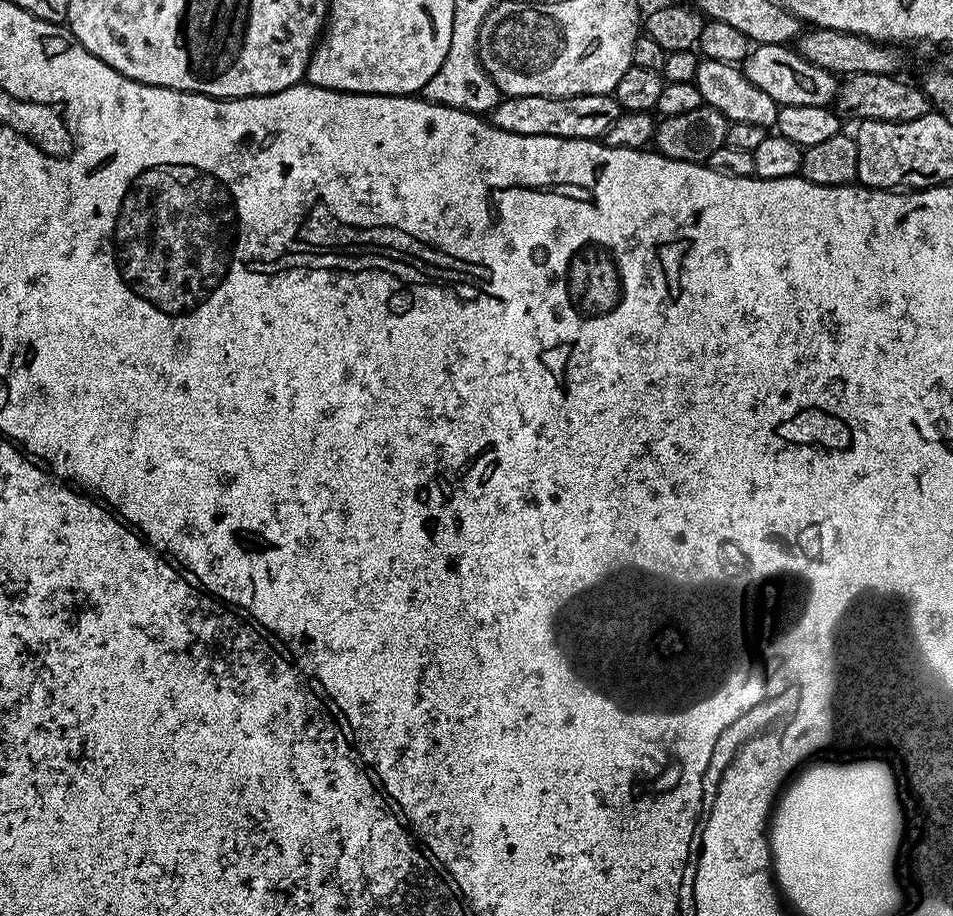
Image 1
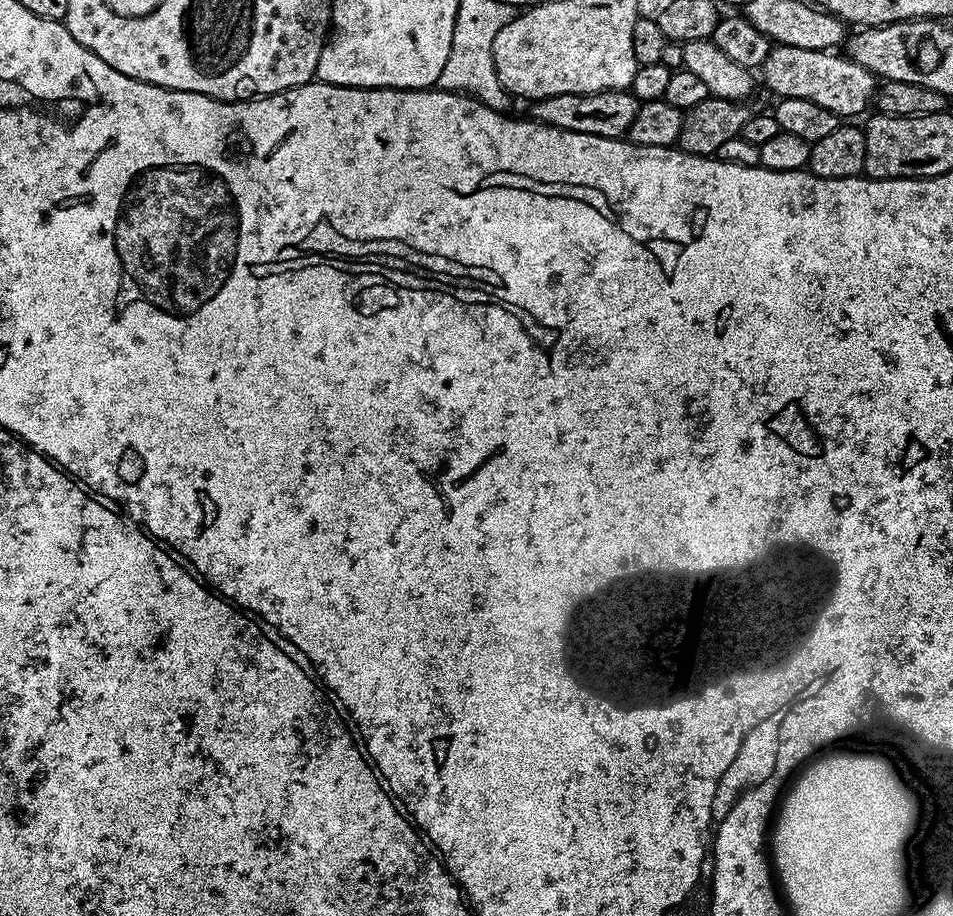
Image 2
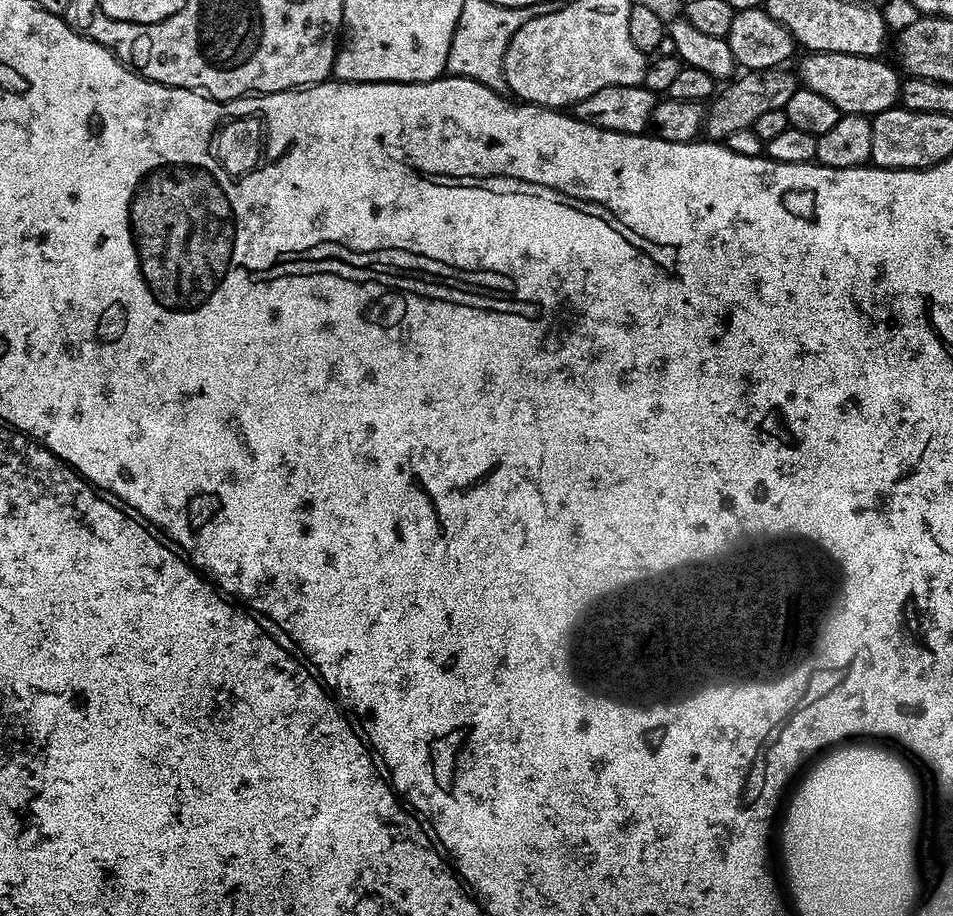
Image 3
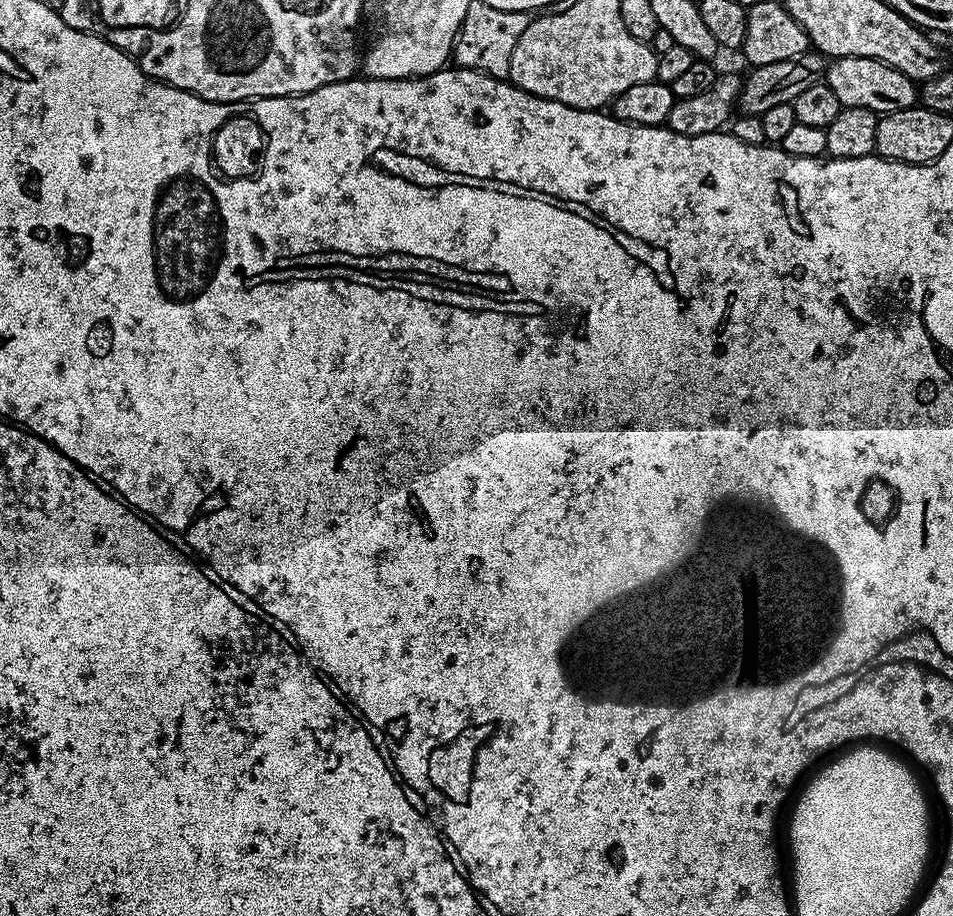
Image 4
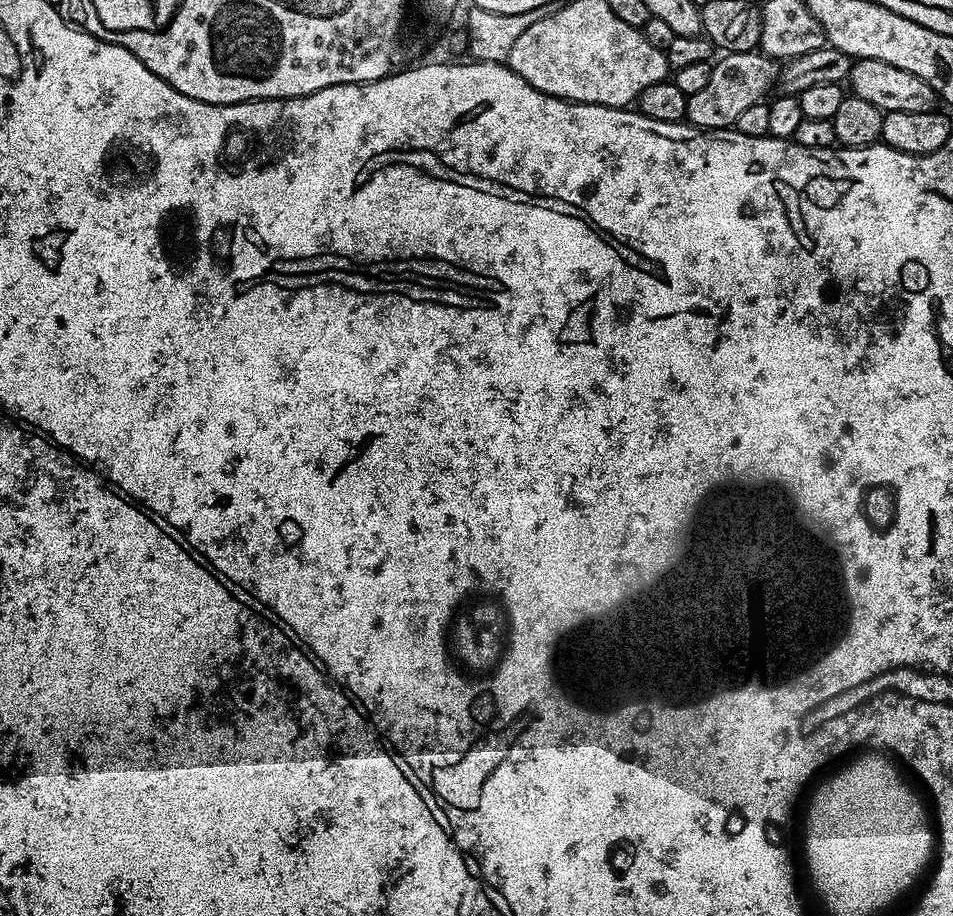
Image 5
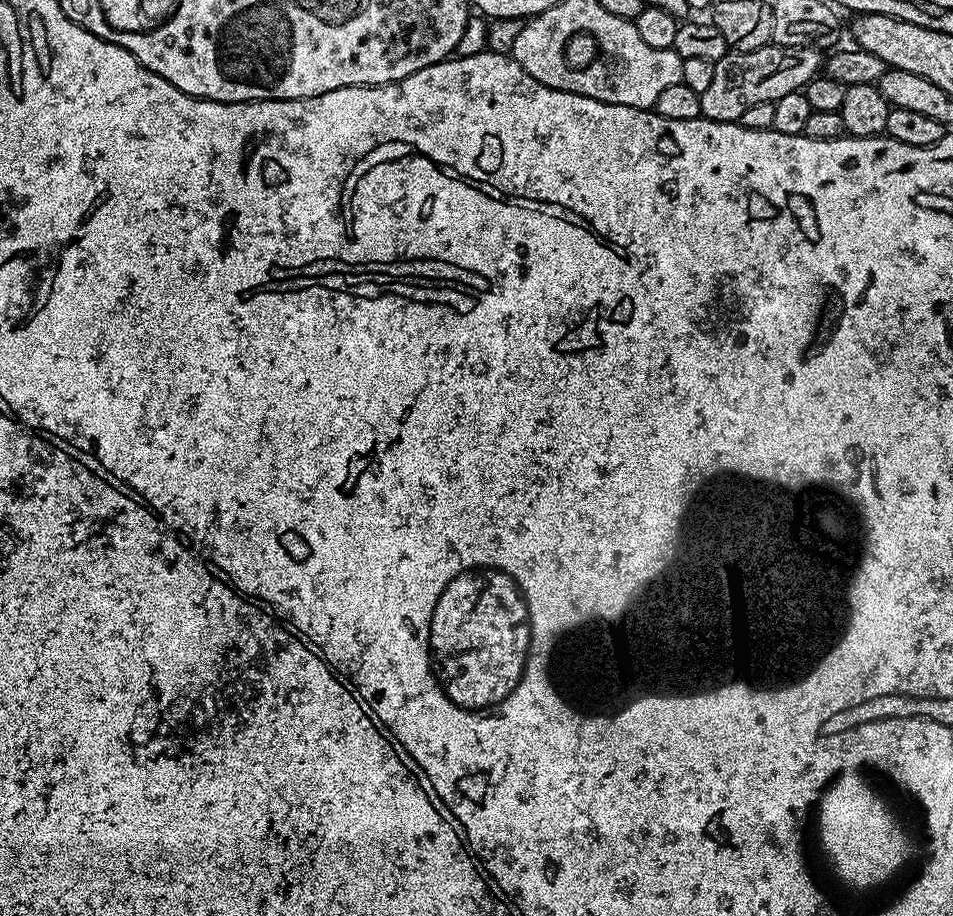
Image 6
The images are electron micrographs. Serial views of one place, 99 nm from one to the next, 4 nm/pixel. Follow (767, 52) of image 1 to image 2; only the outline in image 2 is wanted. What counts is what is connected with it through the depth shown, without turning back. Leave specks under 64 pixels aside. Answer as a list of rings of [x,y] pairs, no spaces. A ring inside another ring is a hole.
[[[785,44],[772,47],[758,72],[764,75],[764,84],[773,92],[773,97],[807,98],[818,106],[826,106],[826,110],[841,118],[856,118],[852,116],[870,108],[878,87],[877,77],[870,70],[849,60],[847,55],[832,50],[798,50],[798,46]]]

